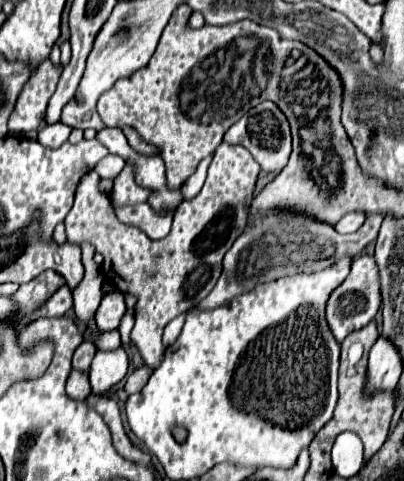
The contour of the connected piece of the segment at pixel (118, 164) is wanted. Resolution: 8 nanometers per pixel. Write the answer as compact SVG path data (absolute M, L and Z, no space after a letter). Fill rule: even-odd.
M108 154L102 162L96 164L96 172L102 178L116 178L125 166L124 160L114 154Z

